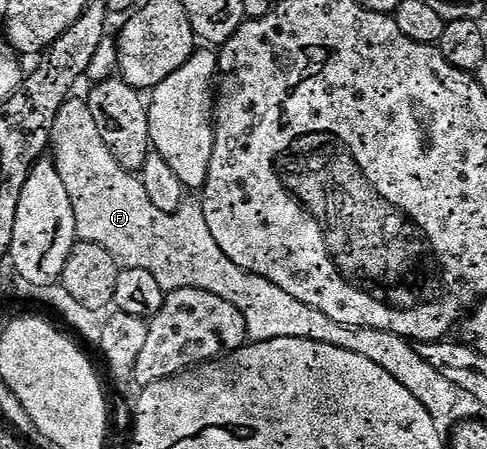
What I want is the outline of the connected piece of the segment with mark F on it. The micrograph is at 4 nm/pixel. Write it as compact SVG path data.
M65 101L52 128L50 142L51 148L57 149L54 160L73 201L80 241L106 247L121 266L150 271L165 291L205 289L226 299L226 303L234 303L246 319L252 341L306 339L354 351L370 359L370 363L378 363L378 367L394 375L394 379L398 379L398 383L402 383L402 387L426 407L437 425L447 426L447 421L456 413L456 404L462 400L462 394L450 379L434 371L434 367L418 355L413 342L390 331L355 329L352 325L334 323L330 315L322 315L322 311L302 303L302 299L286 295L282 287L230 263L214 235L210 235L210 227L203 215L187 211L167 213L154 205L147 184L116 161L102 132L101 122L93 113L80 101Z

